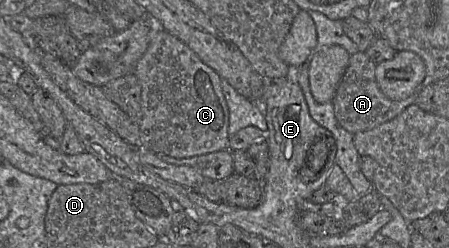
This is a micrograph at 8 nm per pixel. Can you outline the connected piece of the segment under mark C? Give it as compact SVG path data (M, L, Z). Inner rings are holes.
M155 25L148 48L138 60L133 74L141 85L142 118L139 130L142 147L157 155L174 158L190 158L228 149L229 111L221 78L184 42Z

